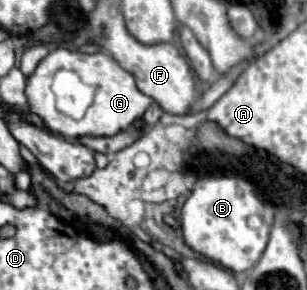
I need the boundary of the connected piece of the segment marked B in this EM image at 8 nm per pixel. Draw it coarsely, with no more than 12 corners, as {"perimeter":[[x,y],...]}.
{"perimeter":[[199,178],[183,204],[189,248],[231,272],[269,242],[253,184]]}

